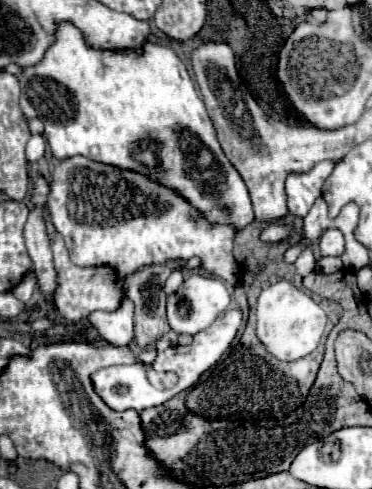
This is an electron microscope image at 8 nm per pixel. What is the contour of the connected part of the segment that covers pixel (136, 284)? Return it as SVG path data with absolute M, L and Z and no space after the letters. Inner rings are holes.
M189 259L187 263L179 263L177 267L173 267L169 263L165 263L165 265L147 265L147 267L141 267L139 271L135 271L135 273L131 273L129 277L125 277L127 297L135 303L135 343L141 349L151 347L159 337L169 333L169 323L167 323L167 317L165 317L165 293L163 293L165 279L171 275L171 271L189 273L195 267L199 267L199 259Z

